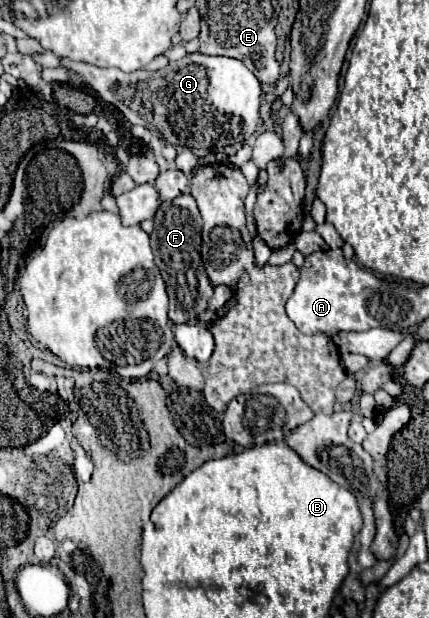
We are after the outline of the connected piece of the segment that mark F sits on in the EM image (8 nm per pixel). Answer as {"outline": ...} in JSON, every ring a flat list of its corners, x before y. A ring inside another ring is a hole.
{"outline":[[184,194,184,196,178,196,176,200,162,202,154,216,152,250,156,256,156,266,160,268,168,288,168,298,170,298,168,316,172,322,178,322,178,324,184,324,192,316,204,322,216,320,216,314,206,310,208,298,212,296,212,284,206,276,206,270,200,258,200,230,202,230,202,216,192,194]]}

